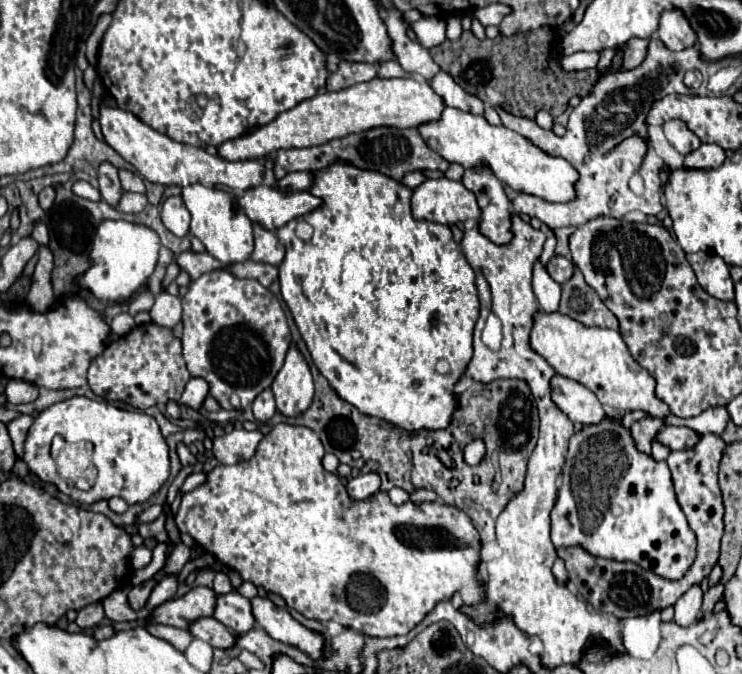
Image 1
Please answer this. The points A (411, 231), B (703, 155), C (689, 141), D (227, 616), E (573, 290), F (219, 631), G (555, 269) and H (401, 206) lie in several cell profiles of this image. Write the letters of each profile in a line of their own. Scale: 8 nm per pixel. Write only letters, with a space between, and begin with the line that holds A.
A H
B
C
D
E
F
G

